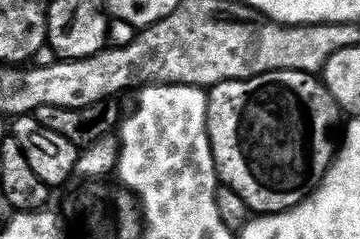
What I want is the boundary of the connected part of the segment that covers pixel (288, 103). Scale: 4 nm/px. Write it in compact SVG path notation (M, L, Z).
M282 70L245 80L227 80L221 84L213 84L206 93L208 138L219 183L234 190L234 194L238 194L238 198L246 202L249 213L285 212L305 199L309 189L324 179L334 159L332 131L340 116L342 117L342 109L323 79L310 72Z

